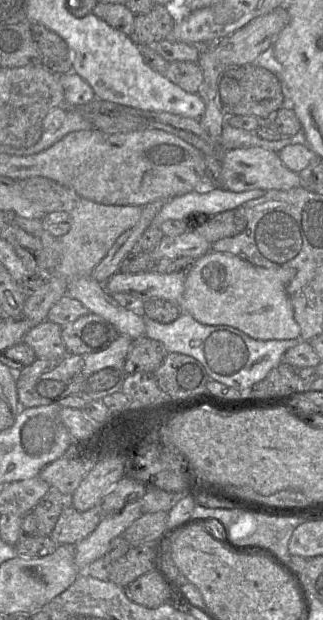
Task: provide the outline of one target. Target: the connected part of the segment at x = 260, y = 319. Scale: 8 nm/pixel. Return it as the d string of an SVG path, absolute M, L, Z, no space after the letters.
M210 250L196 260L185 276L181 313L190 314L204 325L236 328L257 340L295 339L300 336L300 327L294 319L293 308L286 292L287 284L295 275L294 268L264 268L231 253Z

